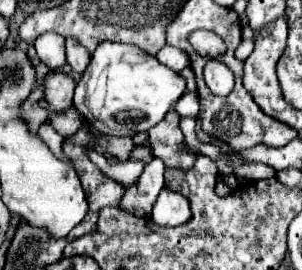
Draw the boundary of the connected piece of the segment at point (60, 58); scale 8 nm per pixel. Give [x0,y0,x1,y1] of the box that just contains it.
[34,33,66,71]

